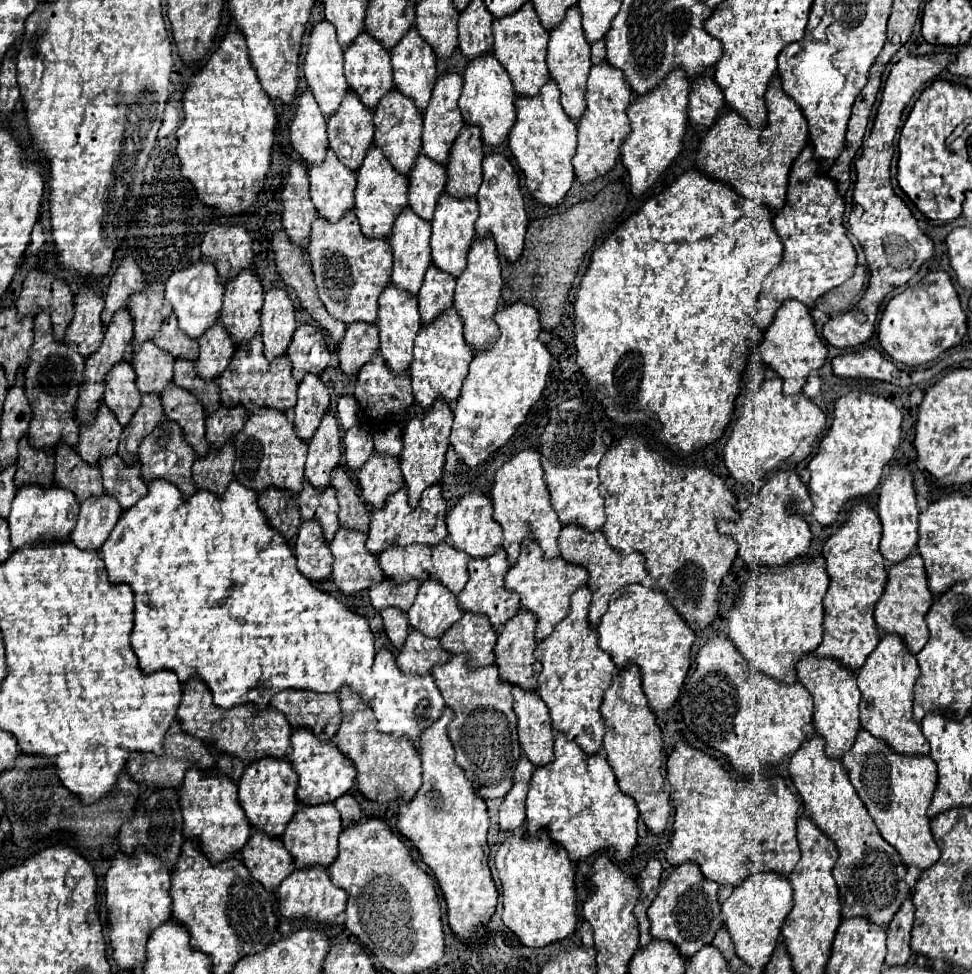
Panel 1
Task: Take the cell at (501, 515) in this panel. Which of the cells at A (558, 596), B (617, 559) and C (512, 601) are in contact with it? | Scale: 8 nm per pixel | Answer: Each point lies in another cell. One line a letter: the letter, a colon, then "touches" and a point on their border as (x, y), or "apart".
A: touches (539, 546)
B: touches (557, 540)
C: touches (506, 555)

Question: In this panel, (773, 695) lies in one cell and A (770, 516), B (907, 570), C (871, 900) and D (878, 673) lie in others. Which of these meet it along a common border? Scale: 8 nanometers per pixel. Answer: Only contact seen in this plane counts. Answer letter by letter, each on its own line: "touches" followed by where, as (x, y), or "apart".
A: apart
B: apart
C: touches (797, 749)
D: apart

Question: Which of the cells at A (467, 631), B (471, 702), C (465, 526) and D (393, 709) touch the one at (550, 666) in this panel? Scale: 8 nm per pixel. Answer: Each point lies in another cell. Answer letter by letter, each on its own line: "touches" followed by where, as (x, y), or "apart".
A: apart
B: apart
C: apart
D: apart

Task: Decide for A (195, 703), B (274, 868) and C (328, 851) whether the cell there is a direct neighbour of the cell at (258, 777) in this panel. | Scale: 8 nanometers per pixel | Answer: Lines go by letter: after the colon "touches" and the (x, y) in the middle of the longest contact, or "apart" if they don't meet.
A: touches (266, 756)
B: touches (267, 833)
C: touches (290, 820)

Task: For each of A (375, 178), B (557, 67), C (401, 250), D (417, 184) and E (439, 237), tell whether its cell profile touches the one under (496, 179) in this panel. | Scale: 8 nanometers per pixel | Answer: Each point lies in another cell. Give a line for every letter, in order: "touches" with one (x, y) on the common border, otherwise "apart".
A: apart
B: apart
C: apart
D: apart
E: touches (478, 215)

